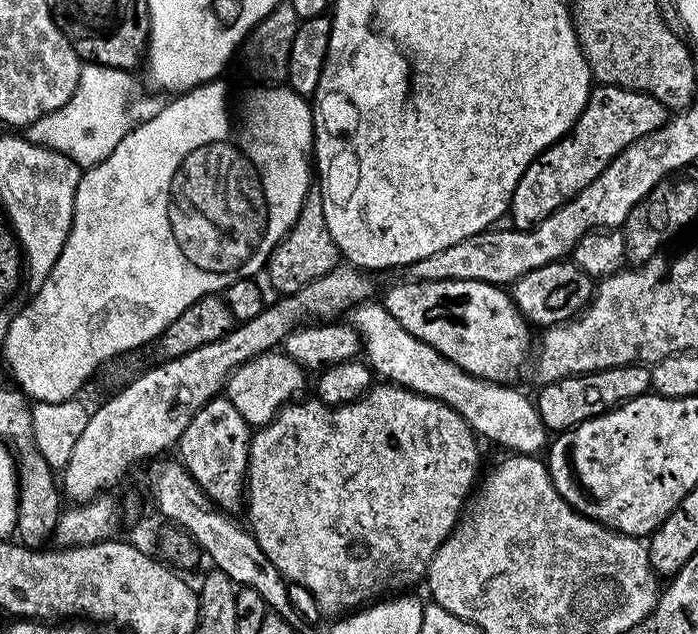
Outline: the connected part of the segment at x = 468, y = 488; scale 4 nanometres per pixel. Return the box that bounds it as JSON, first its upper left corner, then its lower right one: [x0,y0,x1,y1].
[246,382,480,618]

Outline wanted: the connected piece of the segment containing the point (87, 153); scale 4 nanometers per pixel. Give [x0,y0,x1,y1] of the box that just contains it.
[28,63,165,170]

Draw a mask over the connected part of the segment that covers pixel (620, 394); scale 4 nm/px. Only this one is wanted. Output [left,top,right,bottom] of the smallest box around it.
[534,364,652,434]

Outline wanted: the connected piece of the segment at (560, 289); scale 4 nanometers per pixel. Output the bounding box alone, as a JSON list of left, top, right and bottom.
[510,259,593,329]

